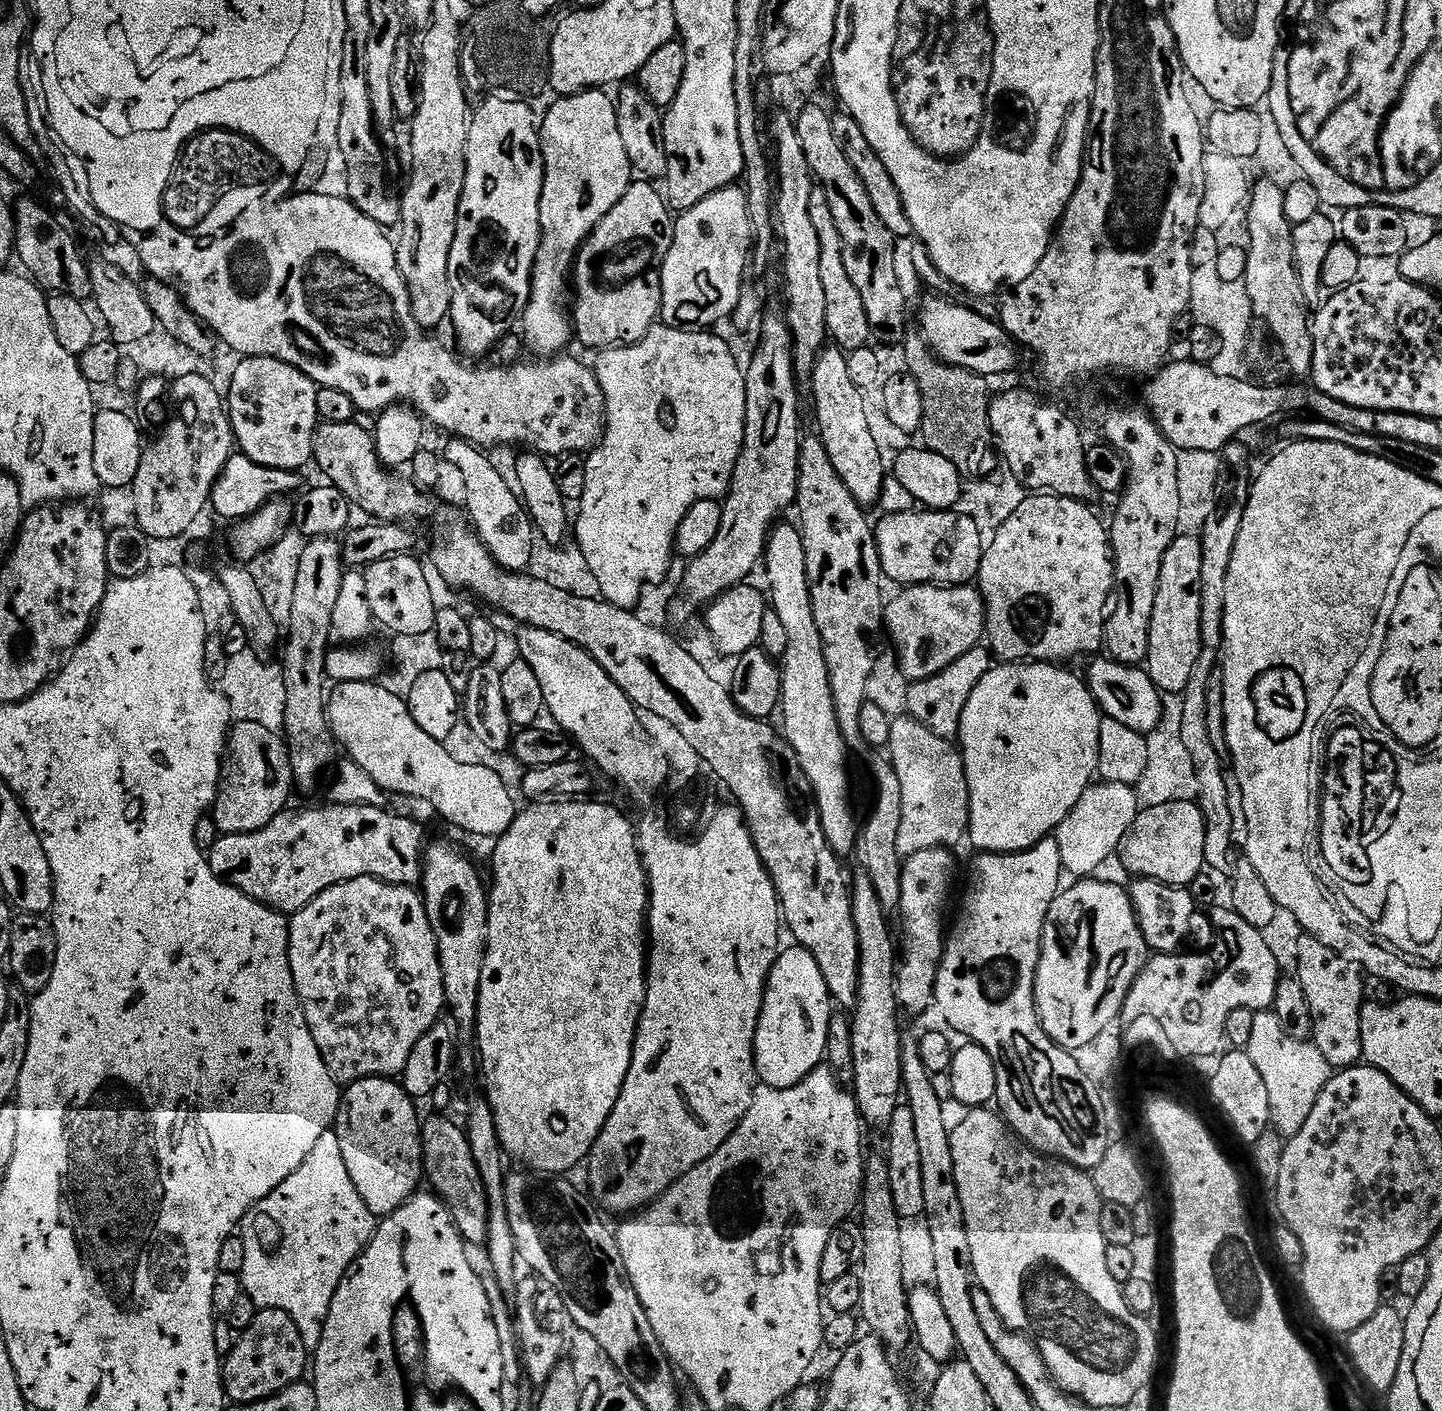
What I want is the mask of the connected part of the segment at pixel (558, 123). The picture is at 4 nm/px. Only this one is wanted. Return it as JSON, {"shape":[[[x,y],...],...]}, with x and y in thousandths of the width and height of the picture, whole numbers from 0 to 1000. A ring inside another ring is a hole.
{"shape":[[[408,64],[407,65],[399,65],[397,68],[390,68],[383,70],[383,74],[381,75],[380,80],[377,82],[377,88],[374,89],[374,106],[376,106],[376,112],[377,113],[377,128],[376,129],[376,140],[374,141],[374,176],[372,181],[370,186],[370,191],[369,192],[369,205],[368,206],[368,211],[366,215],[363,218],[362,225],[363,246],[370,249],[372,254],[383,254],[386,251],[390,250],[394,243],[398,241],[398,230],[395,223],[395,219],[398,215],[398,204],[395,199],[398,196],[398,188],[399,186],[399,180],[402,179],[405,171],[407,170],[411,163],[415,160],[415,157],[417,157],[417,155],[420,155],[420,152],[423,152],[423,149],[426,149],[427,144],[433,140],[434,135],[440,130],[440,120],[435,111],[433,101],[431,101],[431,93],[429,92],[429,81],[427,80],[428,72],[421,68],[419,64]]]}

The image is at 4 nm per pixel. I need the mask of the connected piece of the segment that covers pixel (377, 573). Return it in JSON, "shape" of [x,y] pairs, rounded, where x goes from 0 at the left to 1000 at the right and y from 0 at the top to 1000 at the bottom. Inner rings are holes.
{"shape":[[[288,393],[271,394],[265,398],[259,398],[252,403],[254,410],[254,421],[257,427],[259,440],[266,445],[270,445],[270,449],[277,450],[293,450],[300,447],[302,444],[302,435],[304,427],[300,423],[300,414],[294,406],[294,403],[288,397]]]}

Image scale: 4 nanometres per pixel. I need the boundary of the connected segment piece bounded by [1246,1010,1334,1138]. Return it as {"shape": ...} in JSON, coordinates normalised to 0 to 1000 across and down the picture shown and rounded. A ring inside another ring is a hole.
{"shape":[[[879,716],[871,719],[864,745],[867,753],[870,753],[870,755],[872,755],[872,761],[875,761],[875,767],[878,767],[878,775],[881,775],[881,799],[891,807],[900,804],[903,798],[906,798],[906,792],[908,792],[908,787],[911,787],[911,784],[914,781],[914,775],[917,775],[917,773],[925,762],[924,754],[920,753],[920,750],[917,750],[917,744],[914,744],[912,740],[906,737],[895,736],[889,730],[886,721]]]}

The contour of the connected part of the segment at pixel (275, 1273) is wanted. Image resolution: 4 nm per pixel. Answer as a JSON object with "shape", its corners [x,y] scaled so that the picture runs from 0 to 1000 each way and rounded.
{"shape":[[[232,801],[223,804],[218,815],[212,818],[212,824],[209,824],[209,826],[207,826],[207,829],[204,829],[196,841],[182,849],[182,852],[176,854],[169,863],[168,875],[171,883],[171,897],[166,904],[169,915],[178,923],[178,928],[198,928],[198,931],[204,934],[204,940],[207,940],[207,945],[209,945],[212,957],[215,960],[218,959],[221,951],[223,951],[229,923],[232,923],[234,911],[255,884],[261,867],[261,863],[257,860],[254,852],[251,852],[251,846],[248,846],[245,841],[243,829],[240,829],[234,804]]]}

